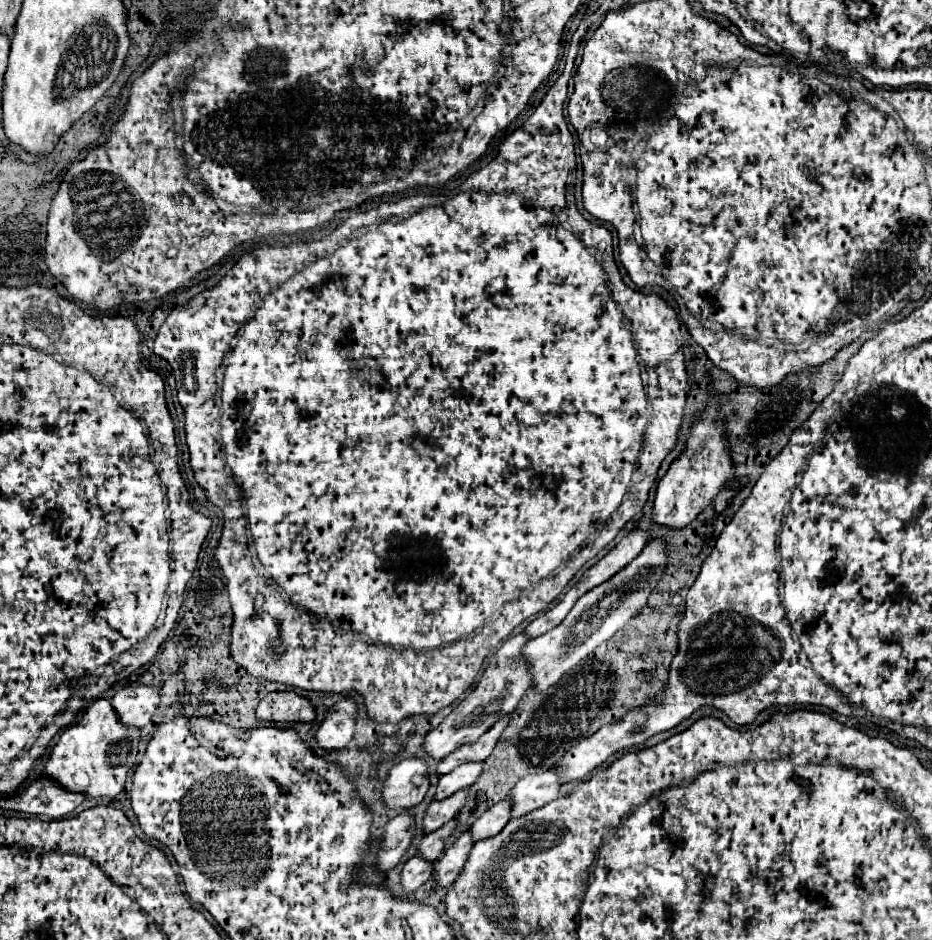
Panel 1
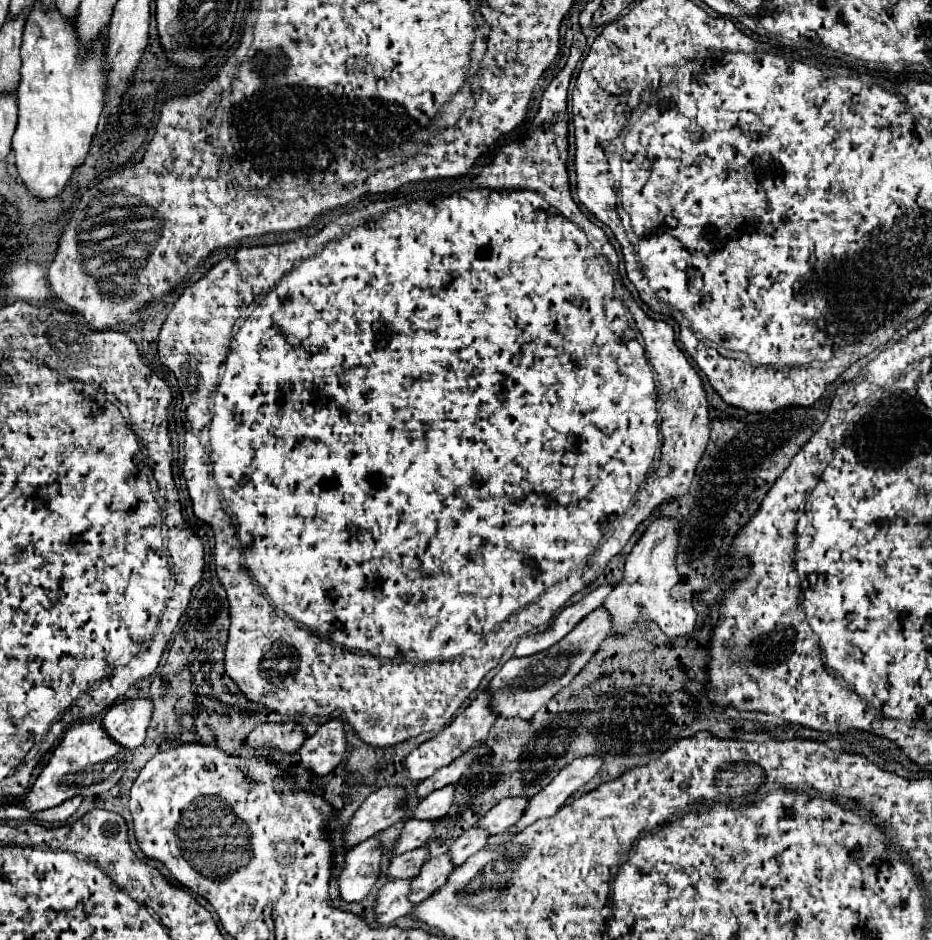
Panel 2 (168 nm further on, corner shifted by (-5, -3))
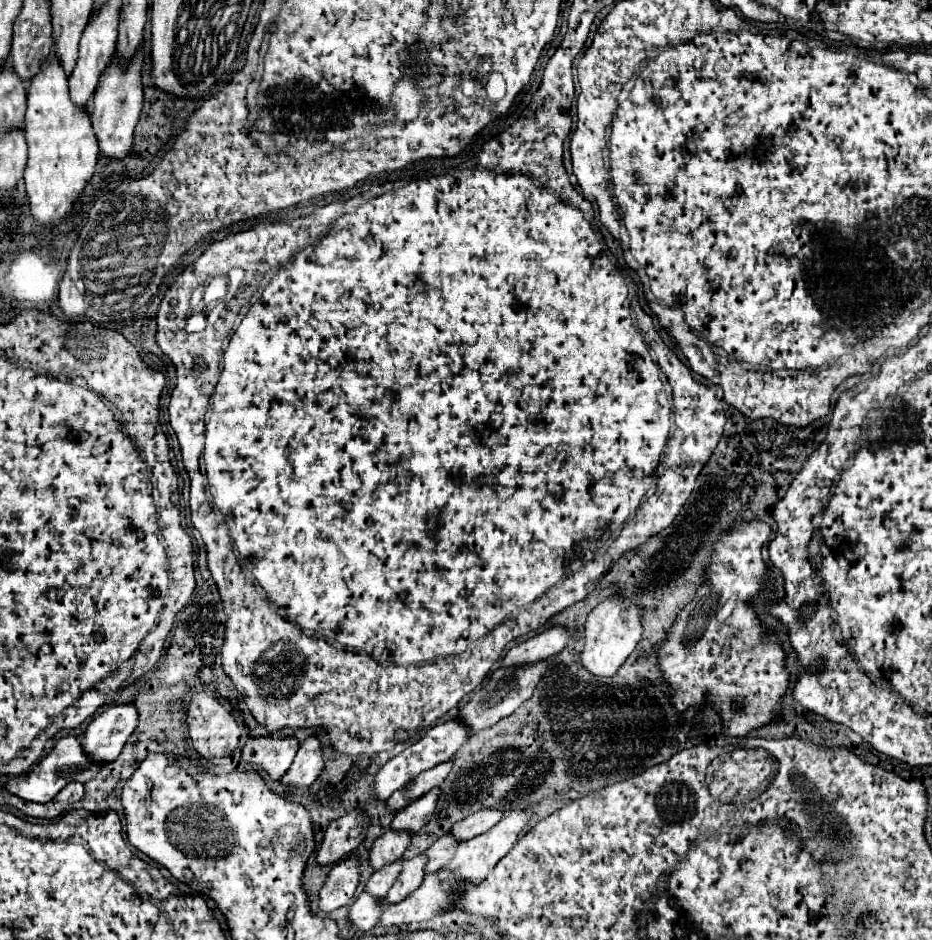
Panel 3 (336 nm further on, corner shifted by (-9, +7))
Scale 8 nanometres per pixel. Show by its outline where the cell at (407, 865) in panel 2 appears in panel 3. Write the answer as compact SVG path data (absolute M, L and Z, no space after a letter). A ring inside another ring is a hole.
M400 859L400 861L396 861L396 863L390 863L390 865L382 867L380 871L376 871L376 873L368 879L364 891L366 891L368 895L372 895L374 899L382 901L384 895L388 893L388 889L392 887L392 883L396 881L396 877L398 877L398 873L400 873L400 869L402 869L402 861L404 861L404 859Z

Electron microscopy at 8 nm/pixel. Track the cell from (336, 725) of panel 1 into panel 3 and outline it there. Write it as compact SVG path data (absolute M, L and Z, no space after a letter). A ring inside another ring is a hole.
M308 737L300 745L290 769L286 771L286 775L280 781L286 787L308 787L316 781L322 767L324 767L324 761L322 761L320 741L316 737Z

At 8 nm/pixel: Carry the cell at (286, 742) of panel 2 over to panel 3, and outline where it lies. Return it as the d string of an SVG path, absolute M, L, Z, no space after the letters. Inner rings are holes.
M258 737L246 741L246 745L242 747L242 761L260 765L262 771L266 771L272 781L278 781L292 765L296 751L298 751L298 741L292 737L288 739Z

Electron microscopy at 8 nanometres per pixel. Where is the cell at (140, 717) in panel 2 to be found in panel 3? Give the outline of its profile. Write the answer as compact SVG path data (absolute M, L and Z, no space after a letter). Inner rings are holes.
M134 705L106 707L86 727L82 735L82 749L92 763L106 765L120 755L126 739L134 733L136 725L138 711Z

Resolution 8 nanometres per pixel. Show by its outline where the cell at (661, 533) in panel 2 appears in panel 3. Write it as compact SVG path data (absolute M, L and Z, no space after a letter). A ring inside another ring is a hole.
M612 595L606 601L598 603L598 607L588 615L584 625L586 643L578 657L580 665L596 677L614 677L616 671L624 665L624 661L630 657L630 653L636 649L640 641L640 635L642 635L640 615L642 611L620 595Z

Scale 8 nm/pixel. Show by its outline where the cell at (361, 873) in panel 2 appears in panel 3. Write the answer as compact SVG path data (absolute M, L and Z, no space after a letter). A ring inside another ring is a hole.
M348 857L332 867L326 875L324 887L320 889L318 907L324 913L330 913L342 905L350 905L358 887L358 861L356 857Z

